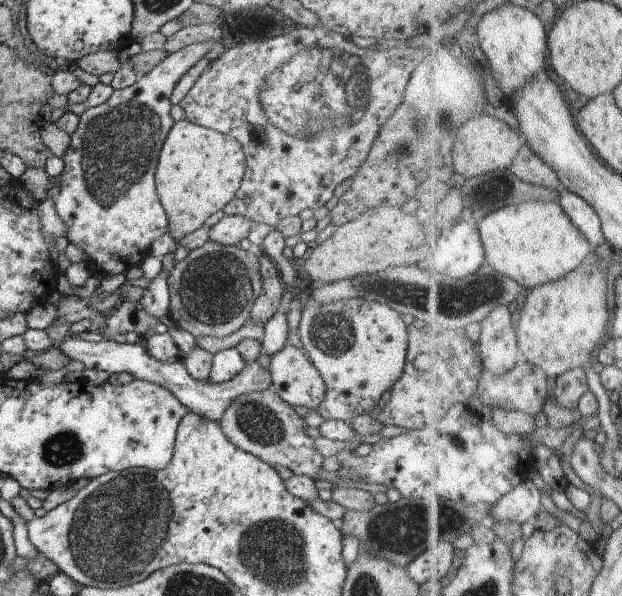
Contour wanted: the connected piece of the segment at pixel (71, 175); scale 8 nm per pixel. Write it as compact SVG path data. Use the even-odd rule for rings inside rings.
M213 42L189 45L177 52L166 55L155 68L152 68L148 73L146 73L146 75L139 77L131 86L124 89L114 90L110 99L106 100L106 103L101 103L96 107L88 107L79 117L78 127L70 134L70 145L68 145L68 149L64 151L64 155L61 157L62 161L64 161L64 169L59 175L61 191L54 207L67 228L66 238L69 243L73 243L76 247L85 251L91 268L96 271L96 273L99 273L104 277L108 275L117 275L118 273L124 272L126 269L130 270L134 266L140 266L141 262L149 254L150 245L152 245L156 239L160 239L162 235L169 232L170 221L168 221L166 210L160 203L160 198L155 184L155 171L164 140L166 139L170 128L174 125L174 119L170 116L170 96L172 95L172 89L174 89L178 80L185 73L188 73L188 70L192 69L194 64L198 63L198 61L200 61L204 55L208 53L208 51L210 51L212 43Z

